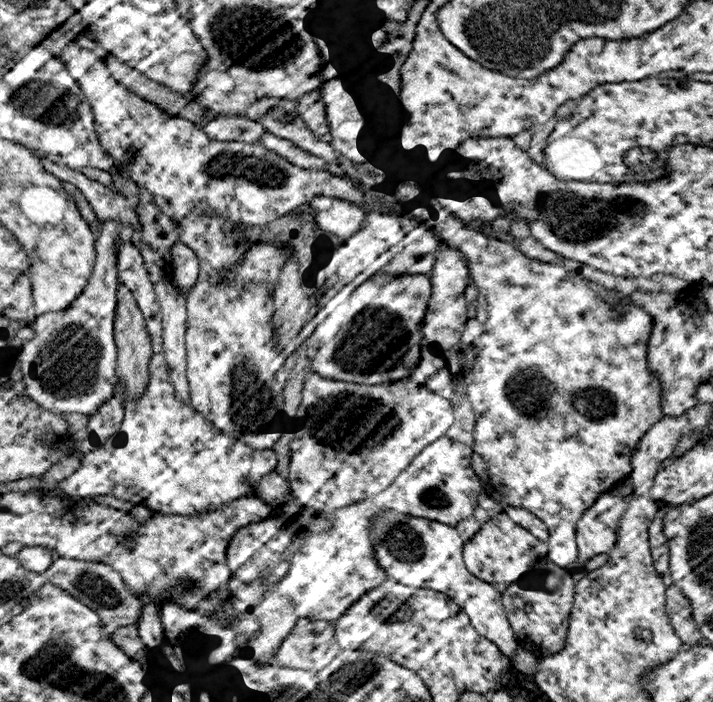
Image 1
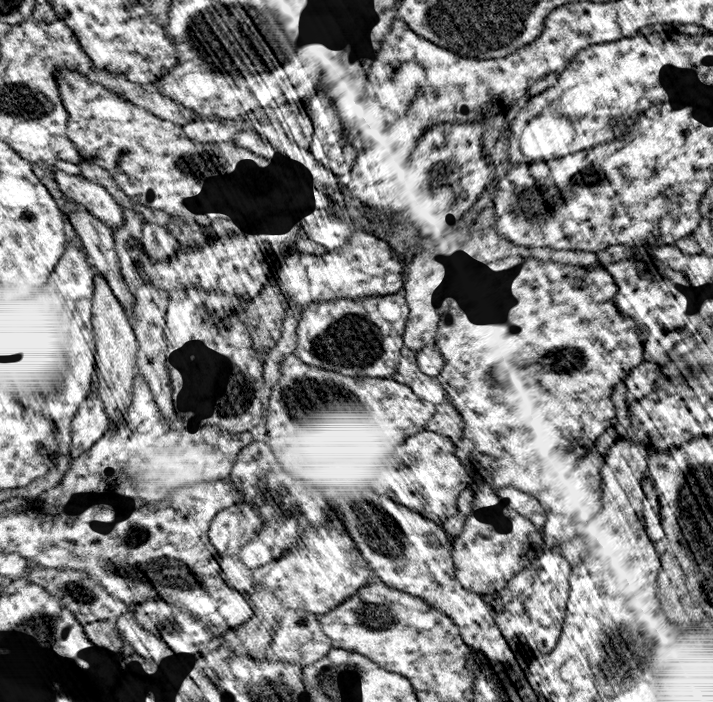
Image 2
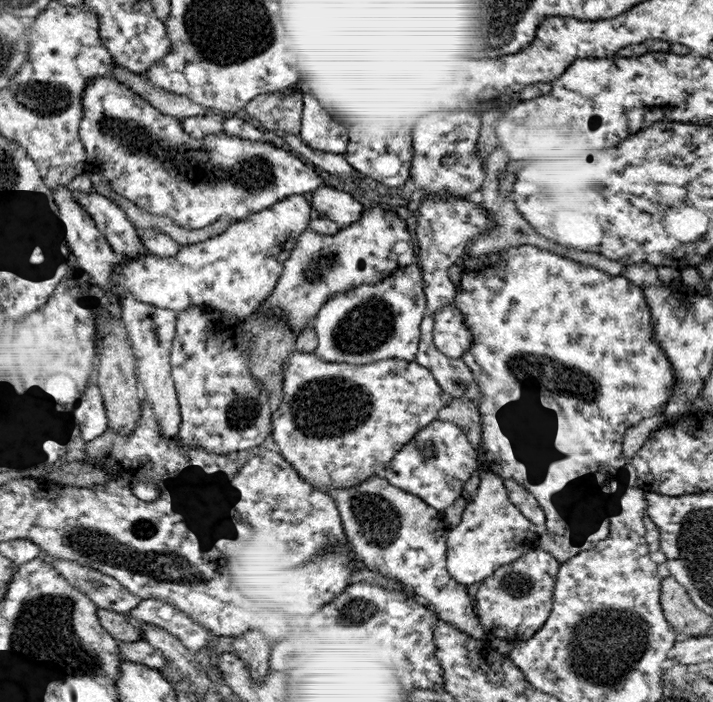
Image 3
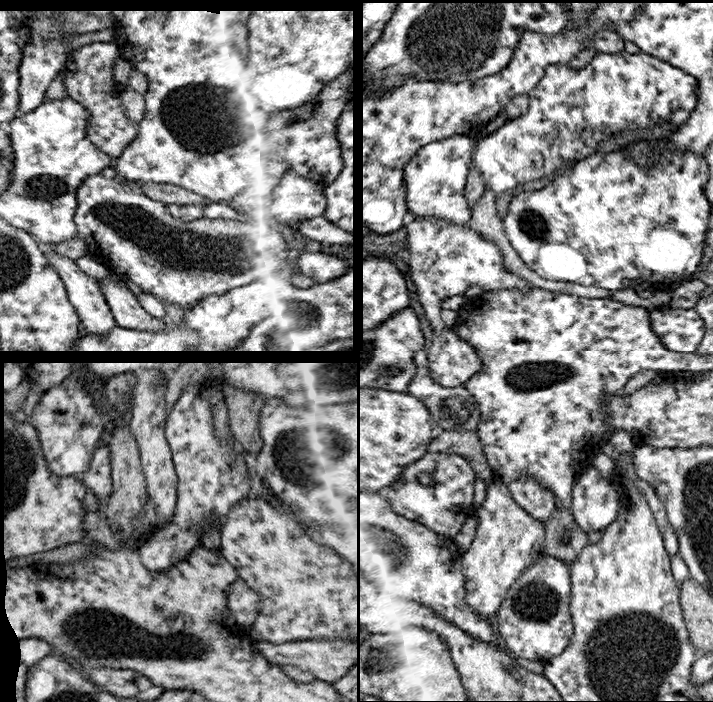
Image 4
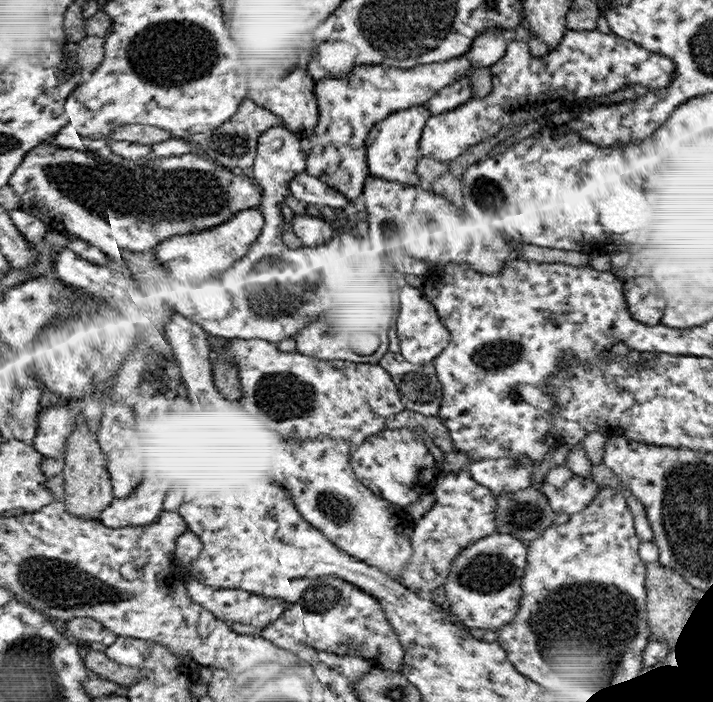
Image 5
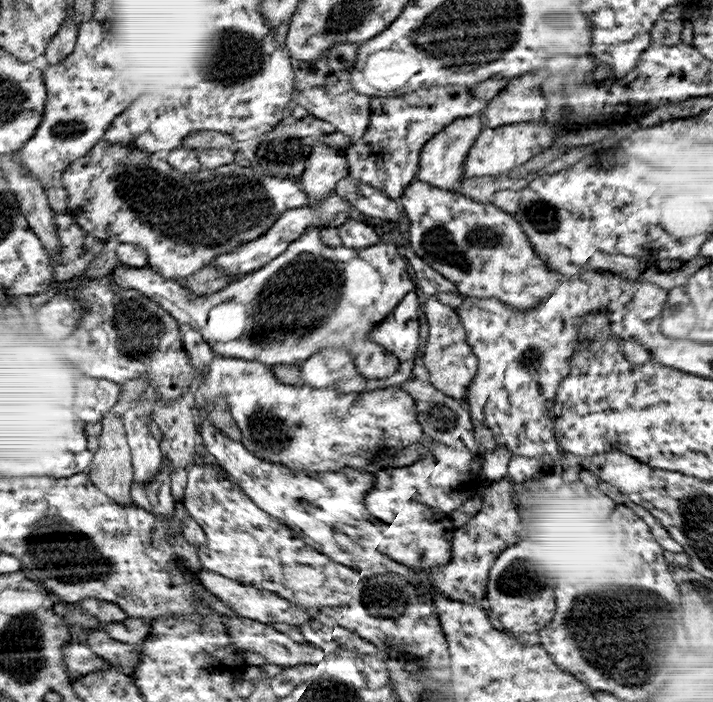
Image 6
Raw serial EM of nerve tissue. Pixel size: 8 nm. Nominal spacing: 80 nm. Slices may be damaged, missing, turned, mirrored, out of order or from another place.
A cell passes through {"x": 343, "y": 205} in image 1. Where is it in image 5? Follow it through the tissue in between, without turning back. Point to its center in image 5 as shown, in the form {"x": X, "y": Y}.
{"x": 310, "y": 230}

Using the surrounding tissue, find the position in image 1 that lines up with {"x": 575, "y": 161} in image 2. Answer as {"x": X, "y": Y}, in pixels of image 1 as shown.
{"x": 608, "y": 187}

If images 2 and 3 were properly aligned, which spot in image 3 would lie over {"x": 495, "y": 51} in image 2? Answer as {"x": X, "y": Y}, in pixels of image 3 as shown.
{"x": 483, "y": 51}

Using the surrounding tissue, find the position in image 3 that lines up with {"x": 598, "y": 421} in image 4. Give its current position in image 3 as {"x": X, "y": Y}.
{"x": 606, "y": 455}

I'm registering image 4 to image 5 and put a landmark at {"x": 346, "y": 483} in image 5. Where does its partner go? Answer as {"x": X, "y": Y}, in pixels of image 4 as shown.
{"x": 387, "y": 518}

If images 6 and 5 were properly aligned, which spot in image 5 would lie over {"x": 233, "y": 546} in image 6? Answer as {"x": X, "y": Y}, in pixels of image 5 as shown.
{"x": 223, "y": 547}

